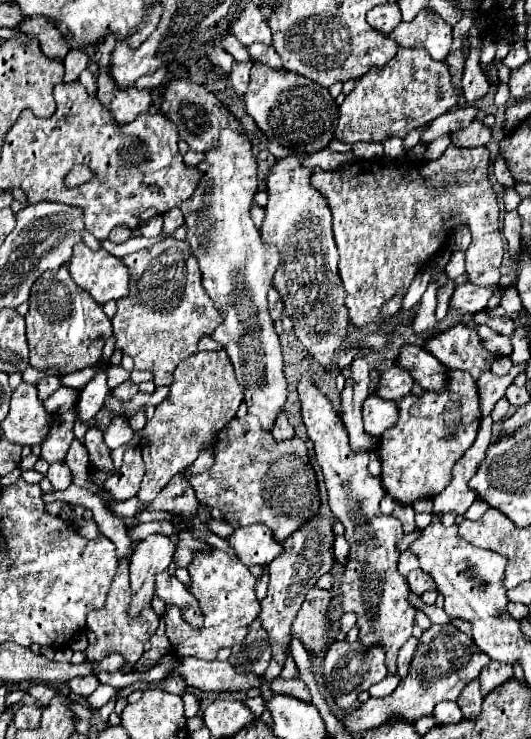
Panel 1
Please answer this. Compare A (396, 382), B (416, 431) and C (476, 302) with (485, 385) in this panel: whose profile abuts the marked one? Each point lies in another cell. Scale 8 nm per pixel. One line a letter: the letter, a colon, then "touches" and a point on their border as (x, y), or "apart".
A: apart
B: touches (478, 398)
C: apart

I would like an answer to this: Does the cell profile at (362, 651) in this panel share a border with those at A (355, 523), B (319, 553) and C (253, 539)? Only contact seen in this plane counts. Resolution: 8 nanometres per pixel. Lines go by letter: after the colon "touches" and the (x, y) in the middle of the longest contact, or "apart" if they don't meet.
A: touches (384, 653)
B: apart
C: apart

